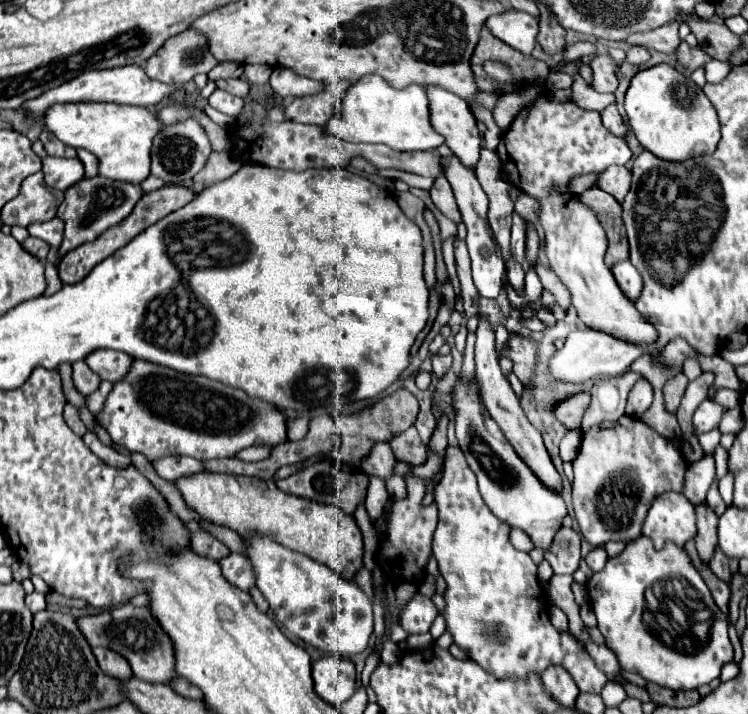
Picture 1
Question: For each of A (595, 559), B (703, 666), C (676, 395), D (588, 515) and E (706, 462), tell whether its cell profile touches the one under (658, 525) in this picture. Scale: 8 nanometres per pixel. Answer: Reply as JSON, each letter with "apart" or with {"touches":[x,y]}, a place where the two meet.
{"A":"apart","B":{"touches":[662,547]},"C":"apart","D":{"touches":[653,502]},"E":{"touches":[688,499]}}

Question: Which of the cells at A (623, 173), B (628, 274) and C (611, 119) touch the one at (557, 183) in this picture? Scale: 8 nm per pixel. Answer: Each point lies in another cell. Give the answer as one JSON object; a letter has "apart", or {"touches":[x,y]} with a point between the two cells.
{"A":{"touches":[611,166]},"B":{"touches":[620,287]},"C":{"touches":[608,129]}}

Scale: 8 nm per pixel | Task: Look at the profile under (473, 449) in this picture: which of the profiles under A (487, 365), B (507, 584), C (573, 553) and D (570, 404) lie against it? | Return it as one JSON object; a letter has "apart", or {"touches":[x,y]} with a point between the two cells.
{"A":{"touches":[510,443]},"B":{"touches":[479,490]},"C":{"touches":[553,540]},"D":"apart"}

